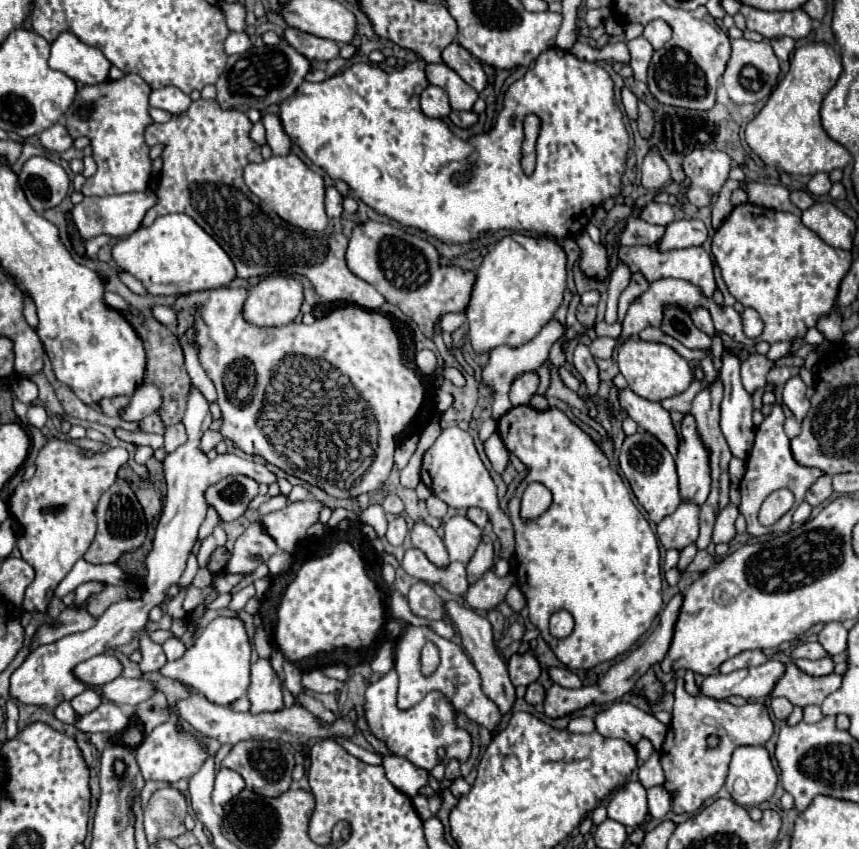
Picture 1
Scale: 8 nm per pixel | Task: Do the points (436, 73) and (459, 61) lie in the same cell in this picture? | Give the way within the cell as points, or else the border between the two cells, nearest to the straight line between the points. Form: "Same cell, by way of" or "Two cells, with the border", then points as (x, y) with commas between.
Two cells, with the border (442, 61), (449, 68), (455, 70), (478, 93)

